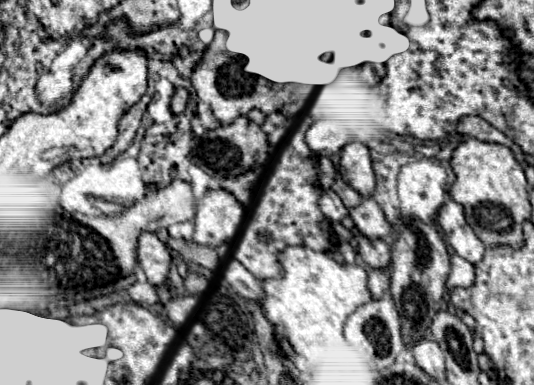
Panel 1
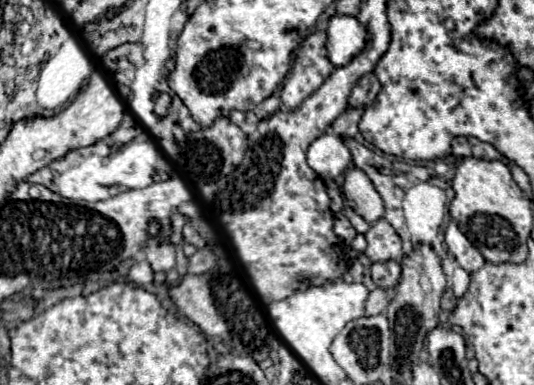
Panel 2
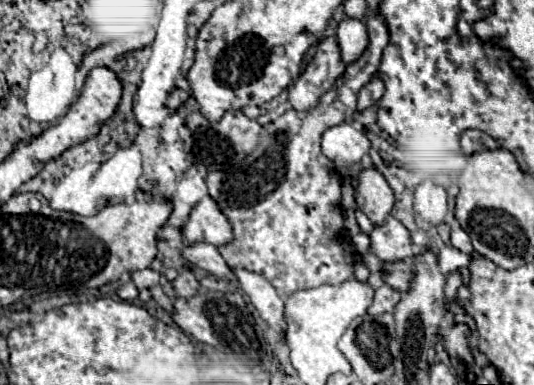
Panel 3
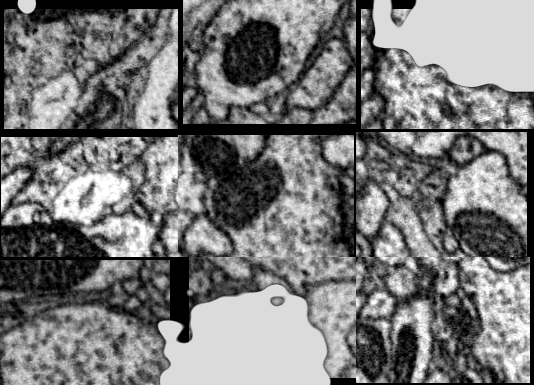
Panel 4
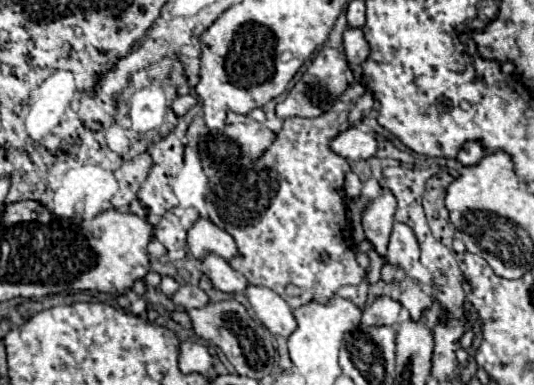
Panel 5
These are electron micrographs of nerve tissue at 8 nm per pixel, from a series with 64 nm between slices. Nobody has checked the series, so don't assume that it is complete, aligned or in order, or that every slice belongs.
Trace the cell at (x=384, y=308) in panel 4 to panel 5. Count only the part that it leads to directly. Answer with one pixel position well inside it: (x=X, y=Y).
(x=385, y=311)

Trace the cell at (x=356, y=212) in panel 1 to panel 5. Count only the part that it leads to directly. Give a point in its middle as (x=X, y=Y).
(x=404, y=250)

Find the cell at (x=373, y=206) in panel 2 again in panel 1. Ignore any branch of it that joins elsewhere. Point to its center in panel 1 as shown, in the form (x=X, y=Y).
(x=356, y=170)

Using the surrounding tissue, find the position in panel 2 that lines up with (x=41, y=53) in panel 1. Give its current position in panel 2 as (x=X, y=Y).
(x=51, y=35)

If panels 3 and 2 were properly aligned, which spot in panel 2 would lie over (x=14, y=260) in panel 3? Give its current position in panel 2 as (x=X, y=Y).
(x=28, y=248)

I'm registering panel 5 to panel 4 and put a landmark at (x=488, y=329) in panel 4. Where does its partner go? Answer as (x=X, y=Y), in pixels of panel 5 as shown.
(x=492, y=331)

